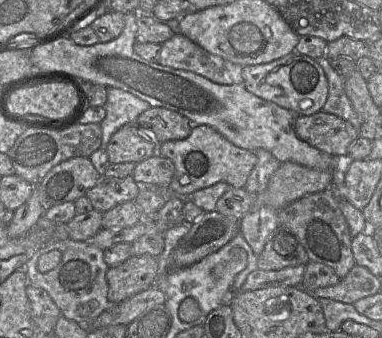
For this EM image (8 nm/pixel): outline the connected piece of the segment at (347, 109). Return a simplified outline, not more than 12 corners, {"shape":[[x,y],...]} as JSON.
{"shape":[[325,55],[315,58],[328,81],[322,110],[350,122],[359,131],[364,121],[344,90],[344,78]]}

